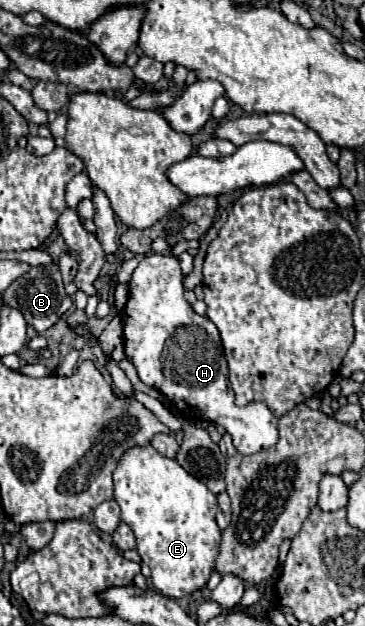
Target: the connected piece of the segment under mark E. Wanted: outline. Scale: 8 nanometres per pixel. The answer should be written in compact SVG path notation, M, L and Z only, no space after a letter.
M151 444L129 448L123 452L117 468L113 472L115 482L115 502L121 508L121 520L133 530L137 538L137 552L141 560L151 568L153 588L169 598L183 598L207 586L213 572L213 564L219 556L221 530L215 522L217 514L217 496L209 492L207 484L187 474L175 458L161 456Z

